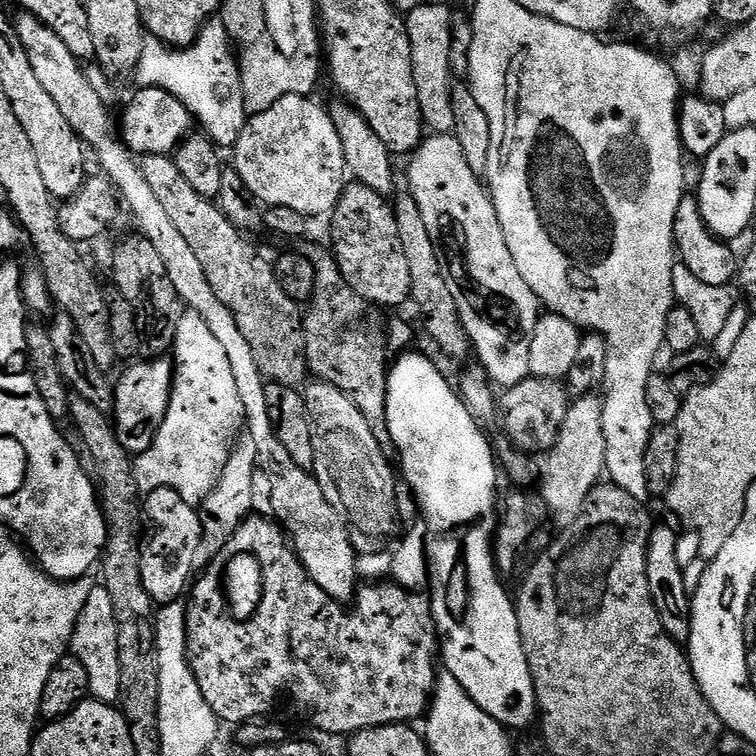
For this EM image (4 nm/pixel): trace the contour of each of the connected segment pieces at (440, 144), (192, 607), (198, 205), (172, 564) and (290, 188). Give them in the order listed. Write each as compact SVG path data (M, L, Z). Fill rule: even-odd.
M455 135L431 136L407 161L406 187L414 202L418 202L422 222L426 222L426 230L430 230L430 238L440 253L440 265L455 290L460 321L474 352L476 348L479 367L497 389L507 390L529 379L530 342L542 315L542 305L534 290L526 286L526 278L518 274L489 189L470 170ZM495 304L500 312L492 312Z
M247 519L243 522L248 525L248 528L241 524L236 529L236 533L228 540L227 547L229 549L244 548L245 553L240 552L237 556L221 554L213 558L208 567L195 577L190 588L190 595L186 600L188 609L186 614L188 664L202 690L202 698L206 698L210 710L214 710L217 721L224 723L225 720L226 723L232 724L231 726L259 721L261 718L267 717L264 715L275 706L279 696L289 696L290 699L297 700L302 707L309 708L312 711L314 727L321 728L322 731L329 732L332 736L344 736L343 738L351 737L367 728L377 728L387 724L408 724L416 722L412 720L418 719L419 716L420 720L425 715L433 698L433 689L436 687L438 679L438 671L436 672L436 664L438 668L438 637L429 597L416 590L401 588L395 582L368 582L357 591L354 603L351 605L353 608L347 612L344 609L347 607L343 603L331 600L313 582L310 574L296 556L296 549L292 547L287 535L272 520L266 524L252 524Z
M145 155L139 161L139 165L150 190L154 190L158 202L162 202L170 222L174 222L174 230L178 230L178 234L186 238L186 246L194 250L194 258L198 258L198 266L202 266L202 274L206 274L206 282L210 282L218 302L222 302L222 306L232 315L234 322L238 322L238 330L242 330L242 335L246 337L250 354L254 354L254 362L258 362L258 370L264 375L265 381L283 388L303 385L304 376L309 375L309 370L304 357L302 312L301 309L296 309L299 308L297 301L291 300L278 286L275 267L260 257L259 250L248 241L251 239L228 221L226 214L222 214L219 204L202 198L202 194L198 194L190 187L190 182L186 182L184 175L178 171L175 159L171 155Z
M159 488L143 497L142 512L147 523L148 520L152 523L152 533L149 536L147 533L142 544L142 586L146 588L153 605L177 603L193 579L194 550L201 537L196 511L193 505L187 504L178 493L168 488Z
M284 95L267 110L255 113L232 155L233 167L260 203L286 206L305 218L332 213L346 187L347 164L332 115L308 96Z

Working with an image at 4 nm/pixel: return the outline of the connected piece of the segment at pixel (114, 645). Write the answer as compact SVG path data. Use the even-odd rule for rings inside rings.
M93 586L90 590L90 598L86 598L86 606L82 606L82 614L78 614L78 622L74 626L70 652L86 669L86 678L90 678L88 691L91 699L115 705L120 699L122 669L118 667L118 625L114 623L110 590L102 586Z

